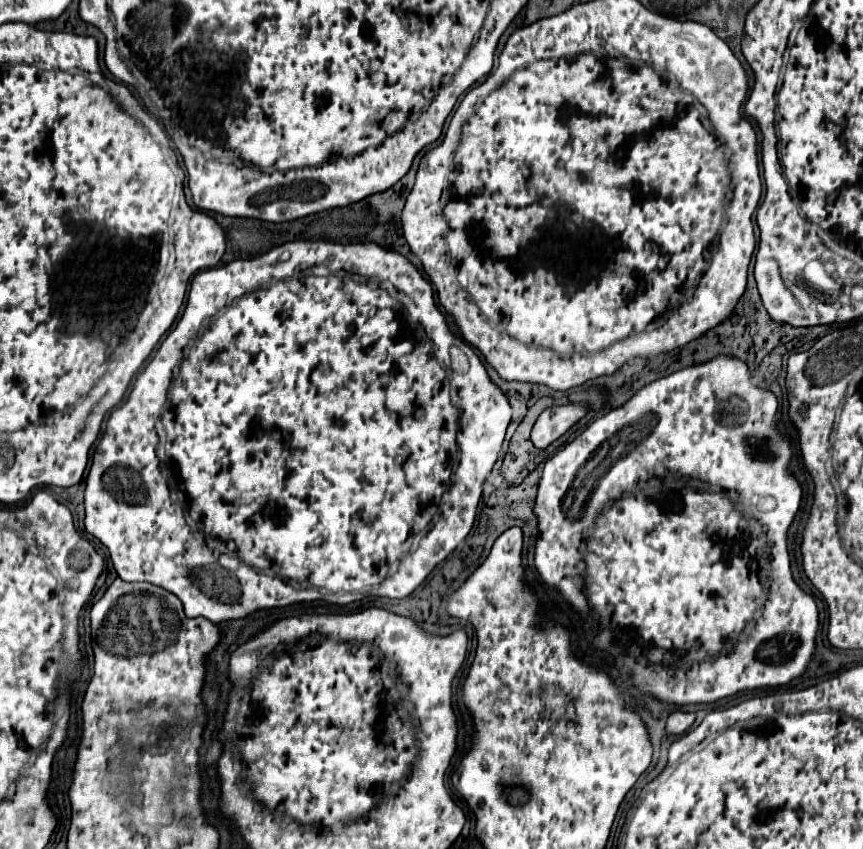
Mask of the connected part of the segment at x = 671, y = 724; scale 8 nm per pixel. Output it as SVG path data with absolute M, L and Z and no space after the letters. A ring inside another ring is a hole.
M677 710L667 718L667 732L669 734L683 734L693 722L695 722L695 714Z

